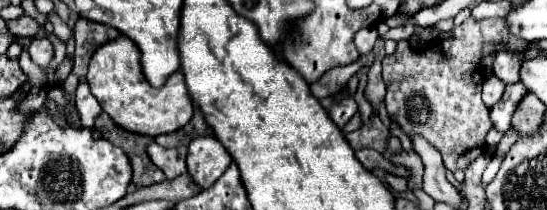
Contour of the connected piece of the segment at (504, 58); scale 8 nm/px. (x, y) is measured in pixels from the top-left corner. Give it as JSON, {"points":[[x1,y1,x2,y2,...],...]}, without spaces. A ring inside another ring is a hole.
{"points":[[496,53,494,59,494,75,504,83,518,83,518,67,520,67,520,59,512,53]]}

